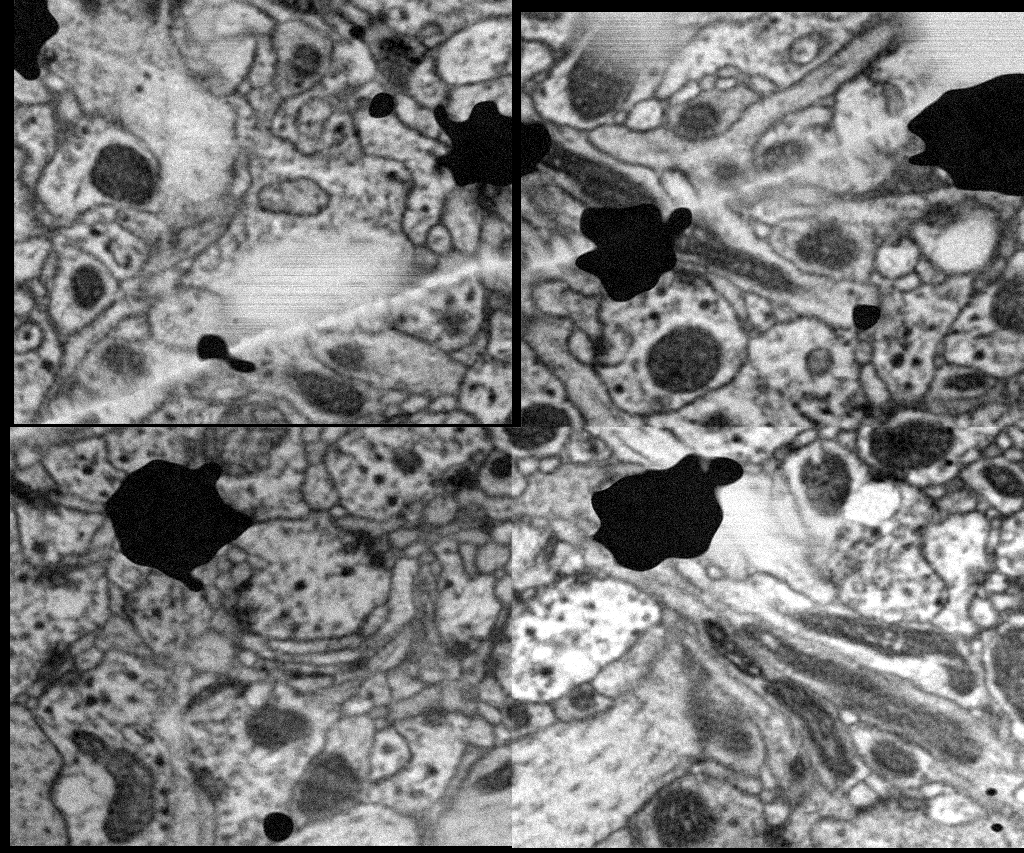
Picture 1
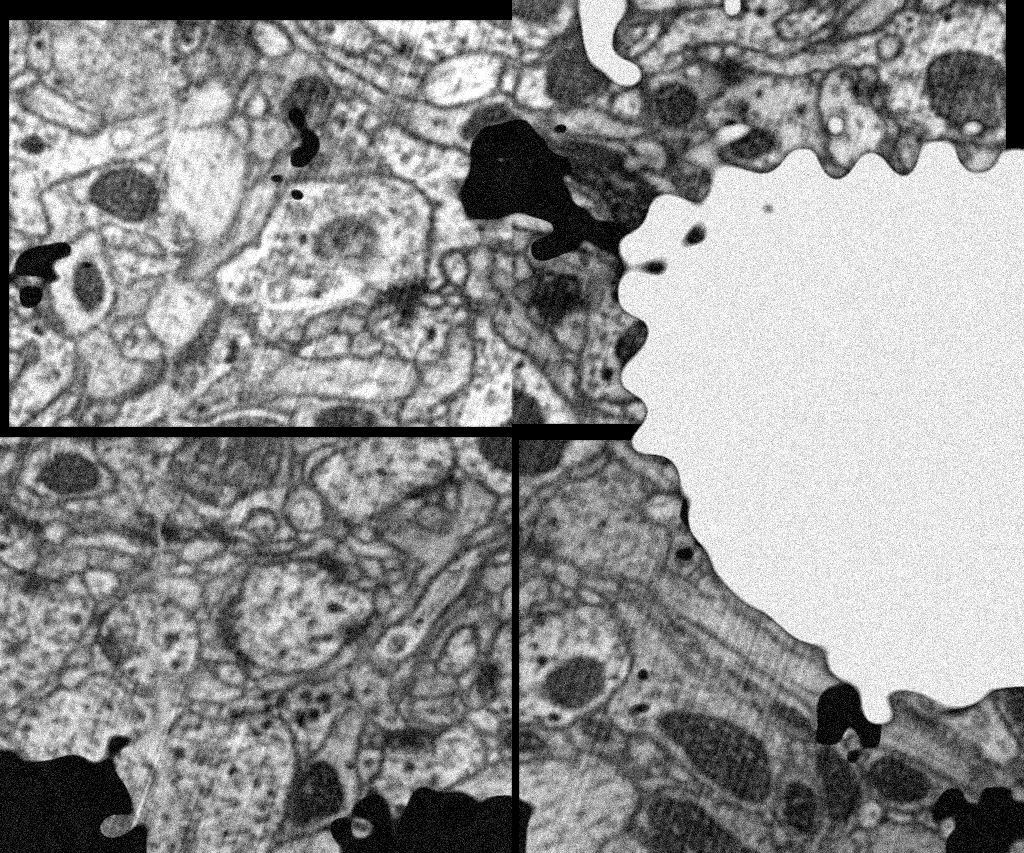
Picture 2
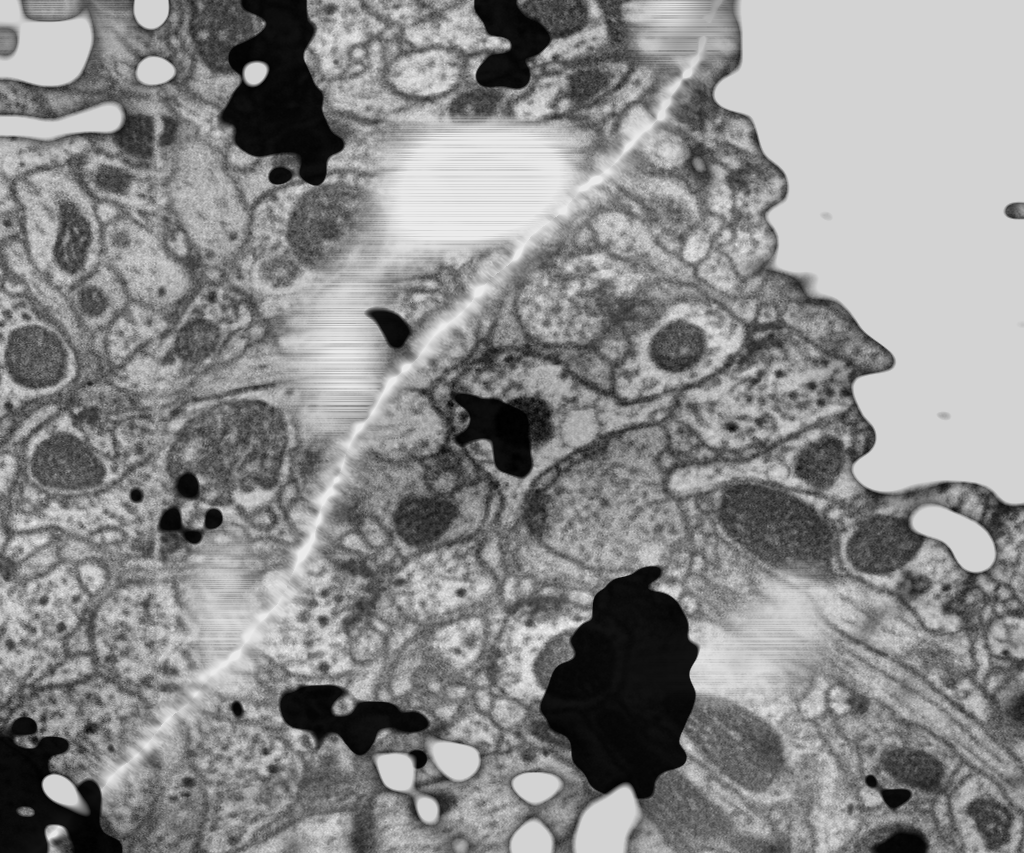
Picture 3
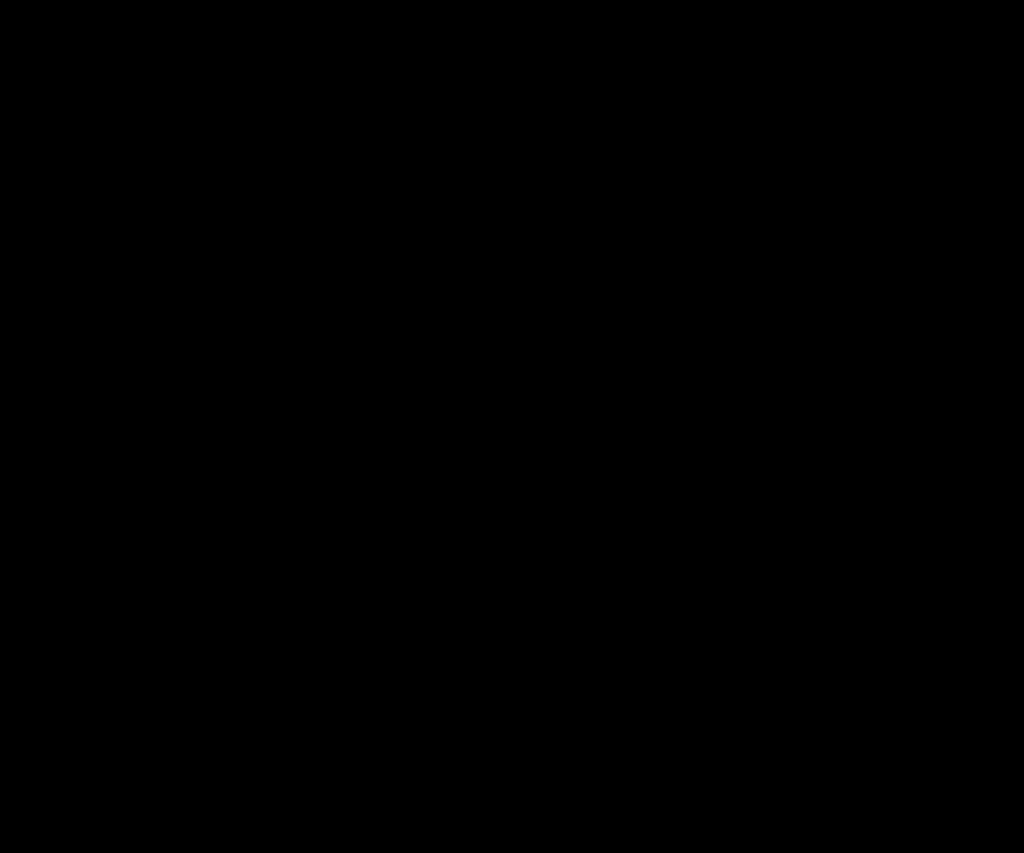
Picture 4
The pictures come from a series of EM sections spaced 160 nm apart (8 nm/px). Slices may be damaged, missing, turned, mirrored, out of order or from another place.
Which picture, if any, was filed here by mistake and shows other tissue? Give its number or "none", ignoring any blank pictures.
none

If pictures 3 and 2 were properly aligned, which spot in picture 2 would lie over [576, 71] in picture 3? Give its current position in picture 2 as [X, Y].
[562, 62]

